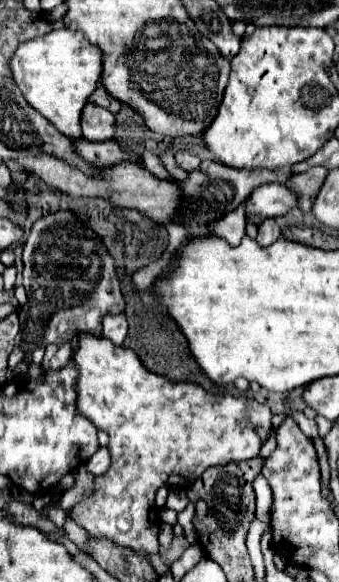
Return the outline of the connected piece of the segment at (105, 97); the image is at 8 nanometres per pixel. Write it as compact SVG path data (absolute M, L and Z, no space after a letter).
M97 84L97 90L95 90L95 92L93 92L93 96L91 96L91 104L107 108L107 106L111 104L111 100L113 100L113 98L107 94L107 90L103 88L103 84Z

